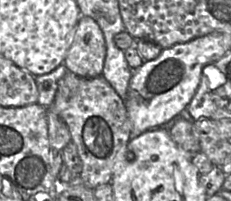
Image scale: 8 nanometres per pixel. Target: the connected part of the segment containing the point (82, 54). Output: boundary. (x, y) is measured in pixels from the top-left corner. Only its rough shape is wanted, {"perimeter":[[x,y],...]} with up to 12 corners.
{"perimeter":[[81,16],[63,64],[81,78],[102,74],[101,28]]}

